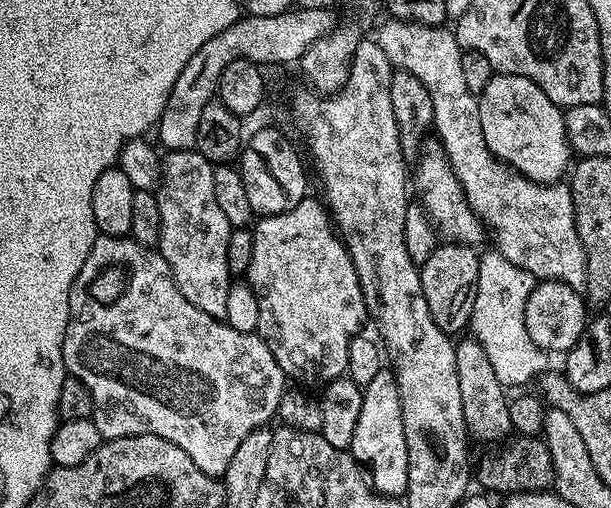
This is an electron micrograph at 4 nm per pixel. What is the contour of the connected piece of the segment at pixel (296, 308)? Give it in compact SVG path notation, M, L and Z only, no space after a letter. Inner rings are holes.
M313 197L304 198L300 205L284 213L259 218L252 227L254 244L248 279L258 296L259 325L256 331L272 349L282 372L293 382L295 379L298 385L325 385L343 378L348 365L348 345L352 337L363 330L362 322L368 319L354 262L336 234L327 208L319 200L318 203Z

